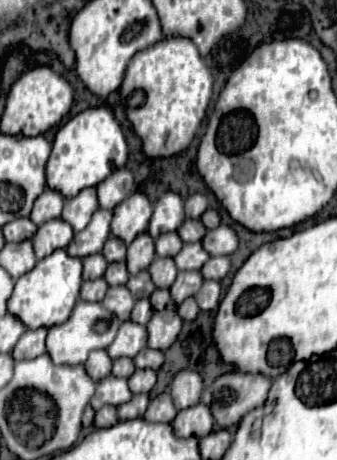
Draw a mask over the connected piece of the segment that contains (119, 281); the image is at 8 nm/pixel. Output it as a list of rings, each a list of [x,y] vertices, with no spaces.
[[[120,261],[120,263],[110,263],[106,273],[104,273],[104,279],[108,281],[108,285],[124,285],[128,281],[128,271],[126,271],[126,263]]]

